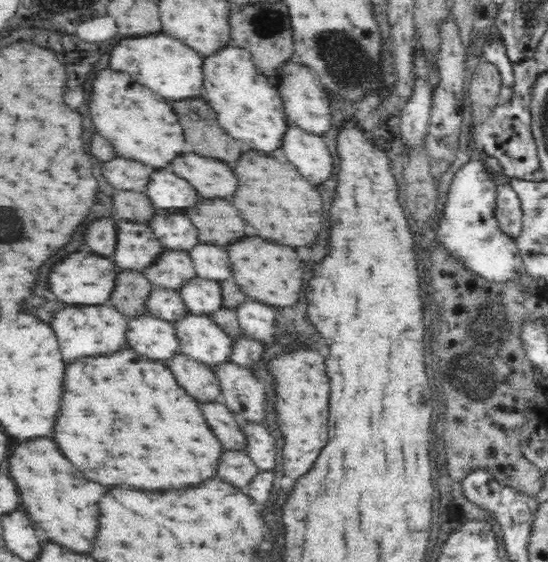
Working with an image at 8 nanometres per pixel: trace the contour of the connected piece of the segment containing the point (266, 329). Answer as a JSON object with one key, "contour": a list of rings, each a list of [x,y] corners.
{"contour":[[[246,302],[238,308],[237,315],[245,335],[266,344],[272,344],[276,340],[276,310],[272,306]]]}

